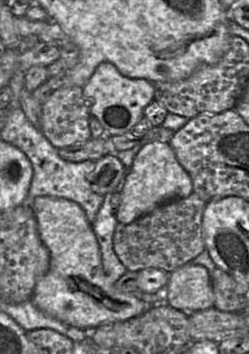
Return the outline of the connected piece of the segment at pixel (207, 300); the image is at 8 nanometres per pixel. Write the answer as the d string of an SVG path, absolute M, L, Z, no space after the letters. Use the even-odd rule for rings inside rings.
M185 264L169 274L165 303L170 307L193 313L214 306L214 293L208 270L201 265Z

